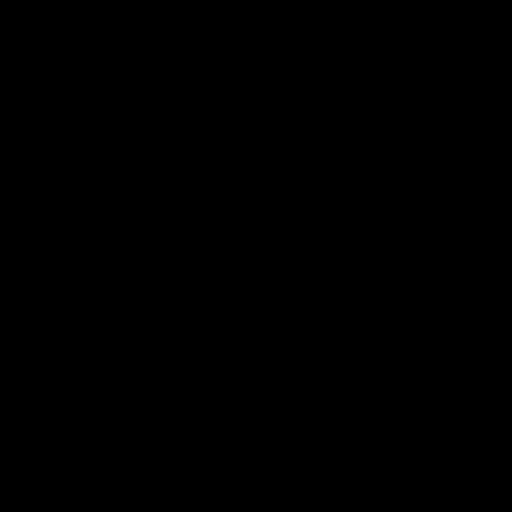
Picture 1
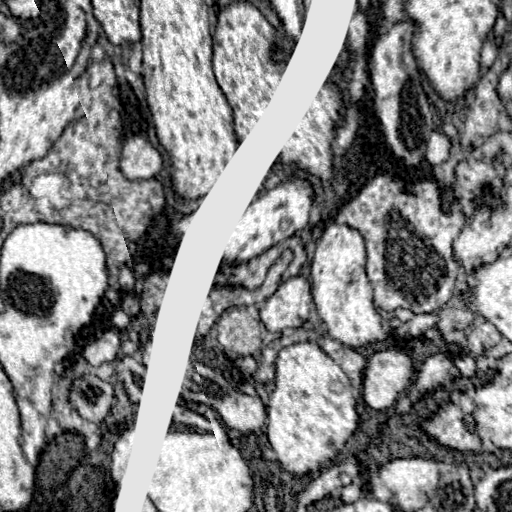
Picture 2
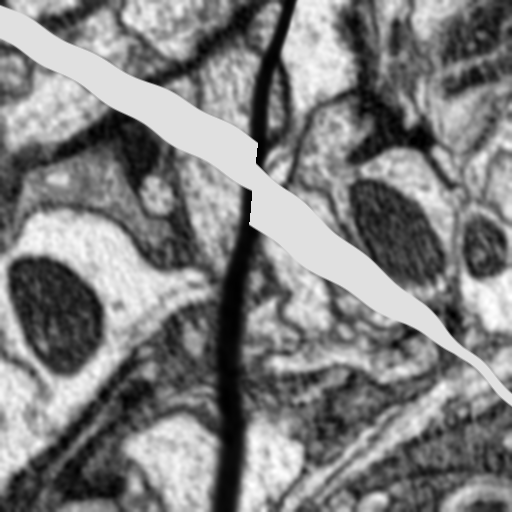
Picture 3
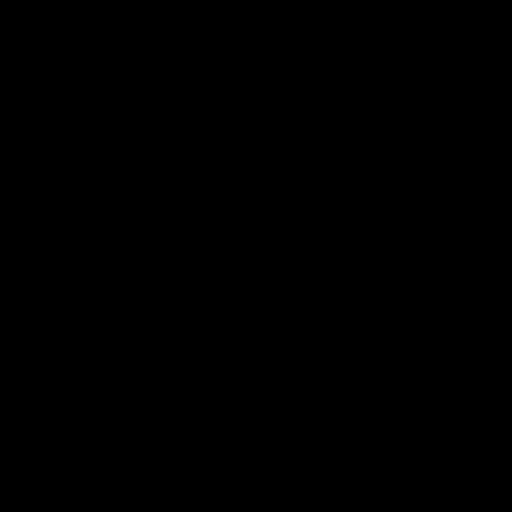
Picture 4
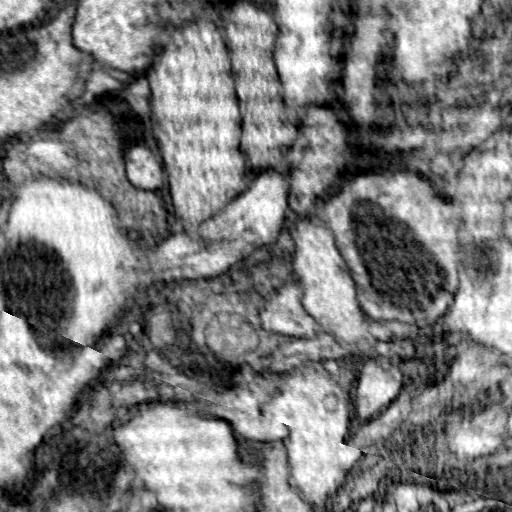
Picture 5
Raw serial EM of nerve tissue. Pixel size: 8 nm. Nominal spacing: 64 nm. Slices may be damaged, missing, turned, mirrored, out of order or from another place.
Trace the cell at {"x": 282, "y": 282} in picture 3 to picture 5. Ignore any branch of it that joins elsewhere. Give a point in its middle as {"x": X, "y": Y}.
{"x": 329, "y": 298}

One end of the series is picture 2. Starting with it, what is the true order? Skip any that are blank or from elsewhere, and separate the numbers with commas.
2, 5, 3

